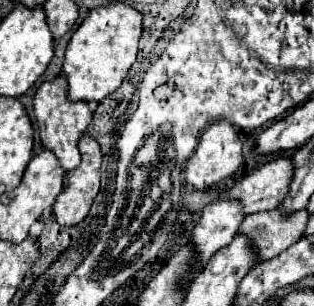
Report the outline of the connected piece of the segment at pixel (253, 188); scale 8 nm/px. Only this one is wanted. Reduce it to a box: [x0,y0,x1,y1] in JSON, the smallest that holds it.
[223,157,293,213]

